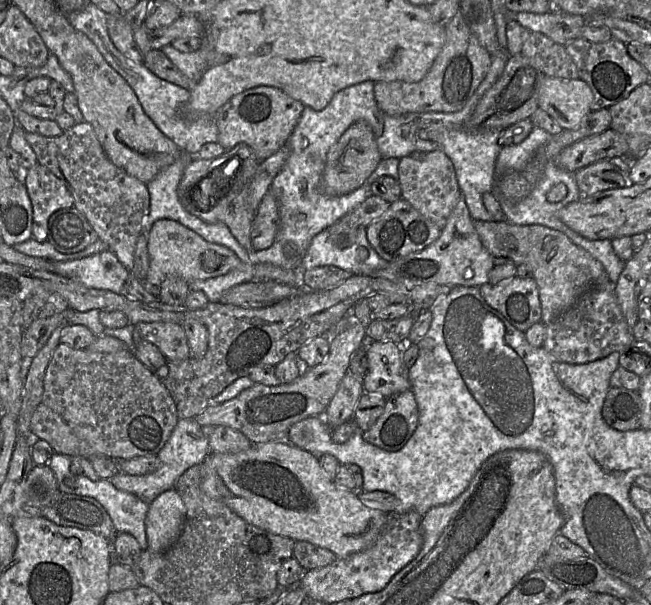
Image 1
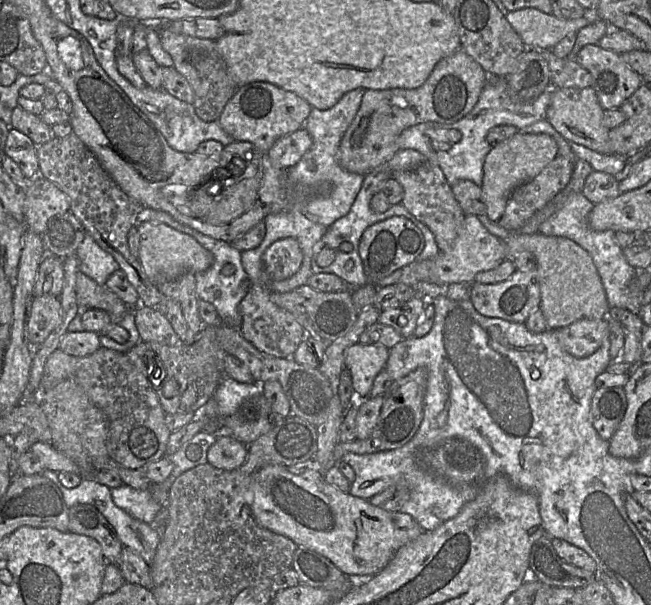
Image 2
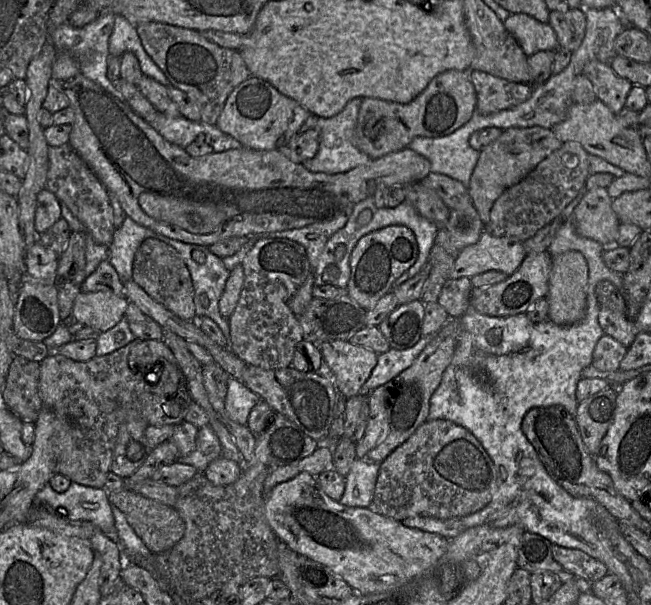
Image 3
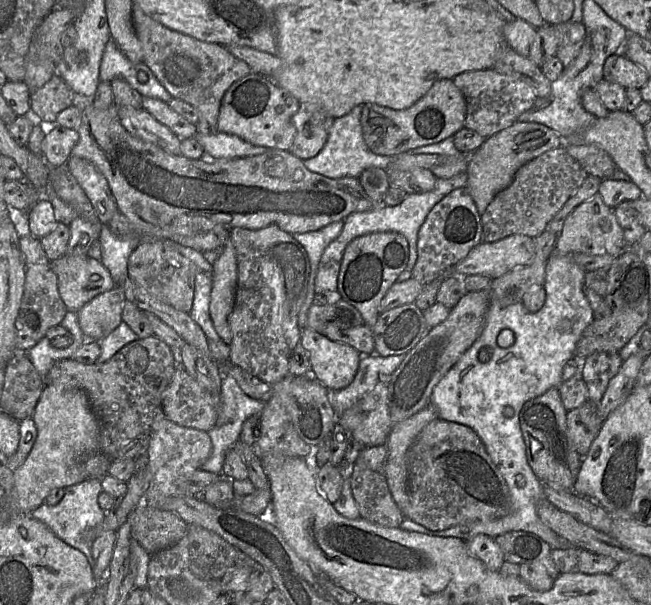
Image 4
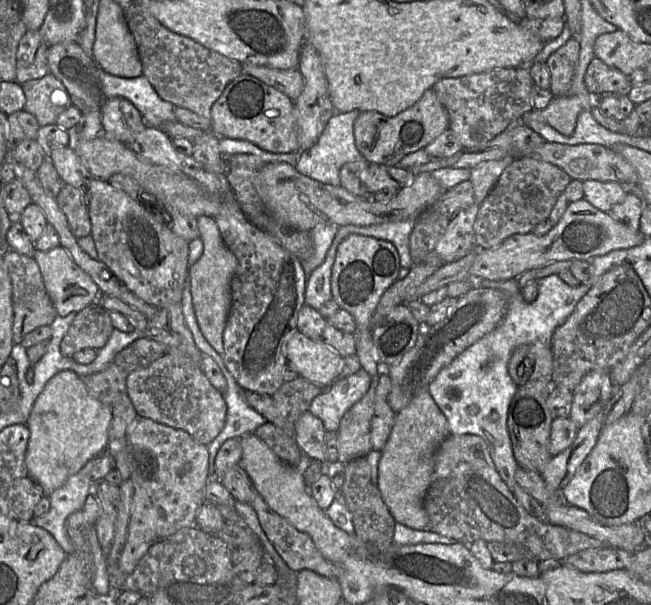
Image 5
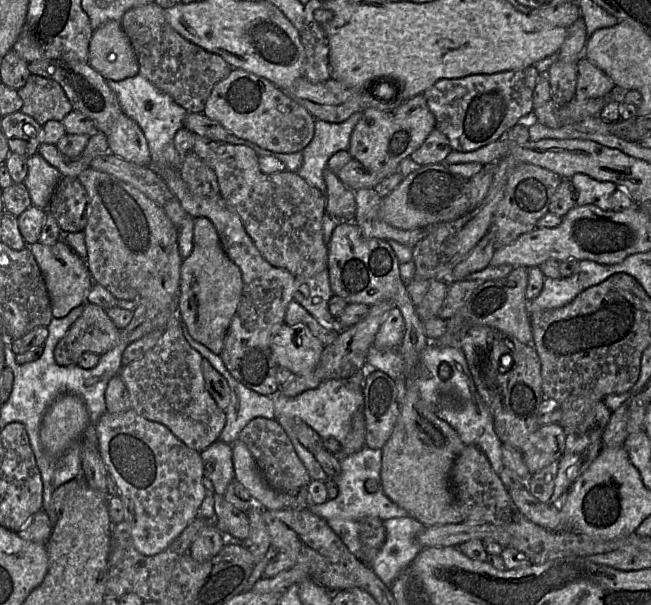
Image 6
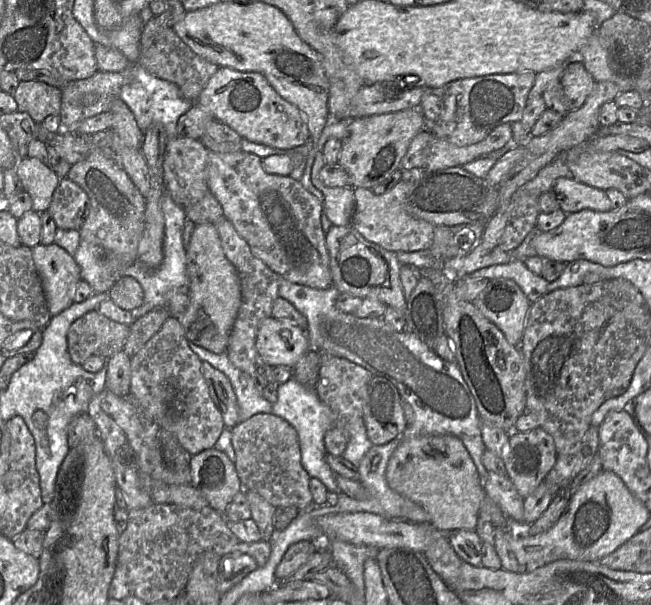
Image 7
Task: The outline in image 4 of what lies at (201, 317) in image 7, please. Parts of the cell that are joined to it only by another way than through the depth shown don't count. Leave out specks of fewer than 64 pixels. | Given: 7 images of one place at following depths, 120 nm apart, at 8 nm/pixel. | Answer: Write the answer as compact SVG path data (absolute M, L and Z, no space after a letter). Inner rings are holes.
M229 238L220 249L220 255L212 267L209 314L220 341L230 345L231 332L228 318L235 304L237 262L234 247Z

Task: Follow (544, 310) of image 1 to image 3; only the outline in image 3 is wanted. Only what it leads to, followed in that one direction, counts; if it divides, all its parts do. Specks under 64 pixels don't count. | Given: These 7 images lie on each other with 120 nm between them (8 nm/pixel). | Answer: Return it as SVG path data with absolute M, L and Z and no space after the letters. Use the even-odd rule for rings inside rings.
M579 251L562 253L551 262L549 287L546 295L548 301L548 319L557 325L572 325L585 316L588 286L588 264Z

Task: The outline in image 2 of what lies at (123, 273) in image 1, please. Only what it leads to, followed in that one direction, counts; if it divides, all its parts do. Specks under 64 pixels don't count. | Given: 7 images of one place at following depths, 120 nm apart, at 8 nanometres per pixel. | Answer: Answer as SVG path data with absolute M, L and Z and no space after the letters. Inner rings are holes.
M87 231L76 256L80 271L100 286L105 286L108 278L120 270L114 257L103 250Z

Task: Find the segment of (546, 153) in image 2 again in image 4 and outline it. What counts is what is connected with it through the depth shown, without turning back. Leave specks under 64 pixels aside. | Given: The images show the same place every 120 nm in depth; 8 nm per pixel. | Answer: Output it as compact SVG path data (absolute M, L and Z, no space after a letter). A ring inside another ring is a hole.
M522 121L486 138L476 151L469 154L467 166L466 188L479 214L483 214L493 198L512 183L520 167L548 150L559 148L564 141L558 133L542 124Z

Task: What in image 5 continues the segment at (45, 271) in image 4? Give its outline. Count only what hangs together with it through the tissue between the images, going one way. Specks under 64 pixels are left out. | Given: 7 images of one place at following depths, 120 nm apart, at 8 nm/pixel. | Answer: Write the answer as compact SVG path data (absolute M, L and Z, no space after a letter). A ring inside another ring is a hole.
M10 249L3 252L3 260L12 283L13 343L19 345L28 333L42 326L50 326L58 315L46 291L38 263L32 257L20 255Z

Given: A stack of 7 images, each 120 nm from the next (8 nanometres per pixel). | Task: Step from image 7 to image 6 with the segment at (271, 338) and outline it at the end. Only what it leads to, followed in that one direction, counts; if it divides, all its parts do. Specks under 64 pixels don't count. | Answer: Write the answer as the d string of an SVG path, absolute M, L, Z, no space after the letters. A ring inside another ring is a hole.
M283 324L273 335L270 347L278 367L303 374L316 367L325 346L305 328Z

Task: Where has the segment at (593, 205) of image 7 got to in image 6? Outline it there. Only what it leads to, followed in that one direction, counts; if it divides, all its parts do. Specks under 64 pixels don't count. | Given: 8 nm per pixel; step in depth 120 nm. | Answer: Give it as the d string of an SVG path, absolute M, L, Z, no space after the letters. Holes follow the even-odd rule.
M575 174L570 181L577 192L576 206L593 204L604 211L610 209L610 198L619 188L608 181L598 181L585 174Z

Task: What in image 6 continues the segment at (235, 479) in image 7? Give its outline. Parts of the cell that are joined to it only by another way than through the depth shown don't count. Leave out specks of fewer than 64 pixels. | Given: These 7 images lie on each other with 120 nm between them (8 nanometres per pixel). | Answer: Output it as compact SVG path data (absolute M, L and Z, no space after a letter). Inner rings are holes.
M217 440L200 454L204 477L212 482L215 494L224 495L230 482L235 479L232 445Z

